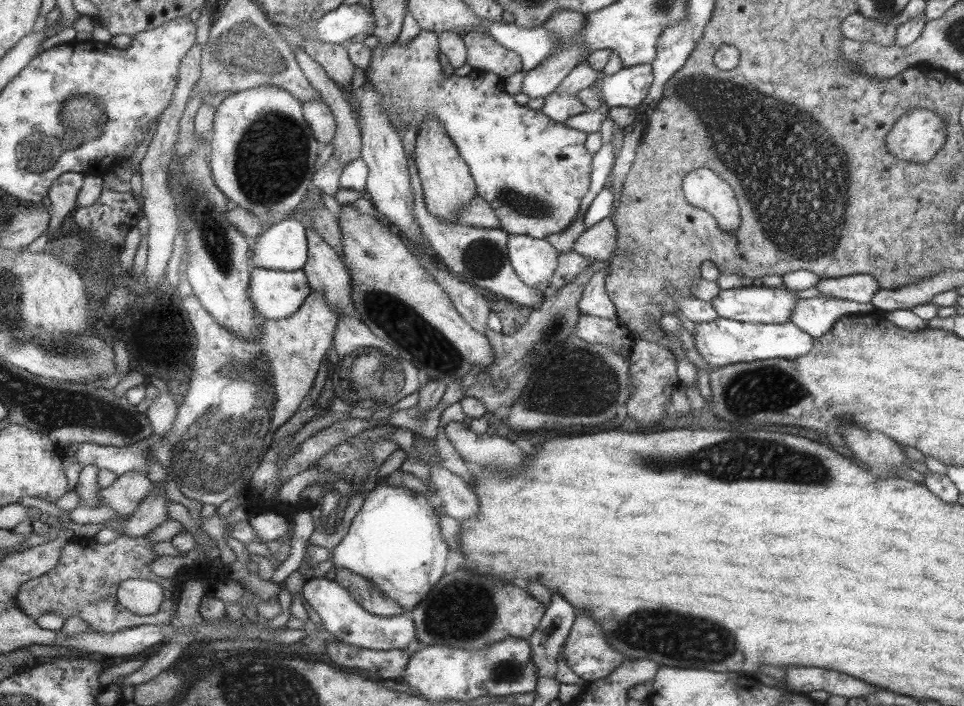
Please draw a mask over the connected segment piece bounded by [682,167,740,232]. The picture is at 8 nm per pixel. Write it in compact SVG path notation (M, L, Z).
M709 168L689 172L684 177L682 190L686 201L714 216L724 232L740 226L735 190Z

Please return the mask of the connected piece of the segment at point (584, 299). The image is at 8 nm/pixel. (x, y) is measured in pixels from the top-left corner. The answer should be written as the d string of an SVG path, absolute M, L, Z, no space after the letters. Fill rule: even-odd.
M598 272L585 285L578 304L580 314L612 319L617 316L616 308L605 290L605 279L608 275Z

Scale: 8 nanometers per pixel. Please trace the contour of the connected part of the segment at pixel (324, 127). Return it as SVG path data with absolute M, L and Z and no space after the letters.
M312 99L312 101L304 101L302 107L306 122L309 122L321 147L332 143L332 139L336 135L337 120L329 105L324 101Z

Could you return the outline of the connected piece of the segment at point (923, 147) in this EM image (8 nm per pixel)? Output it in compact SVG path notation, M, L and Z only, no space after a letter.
M926 107L909 109L886 135L886 148L898 160L928 162L946 144L942 115Z

